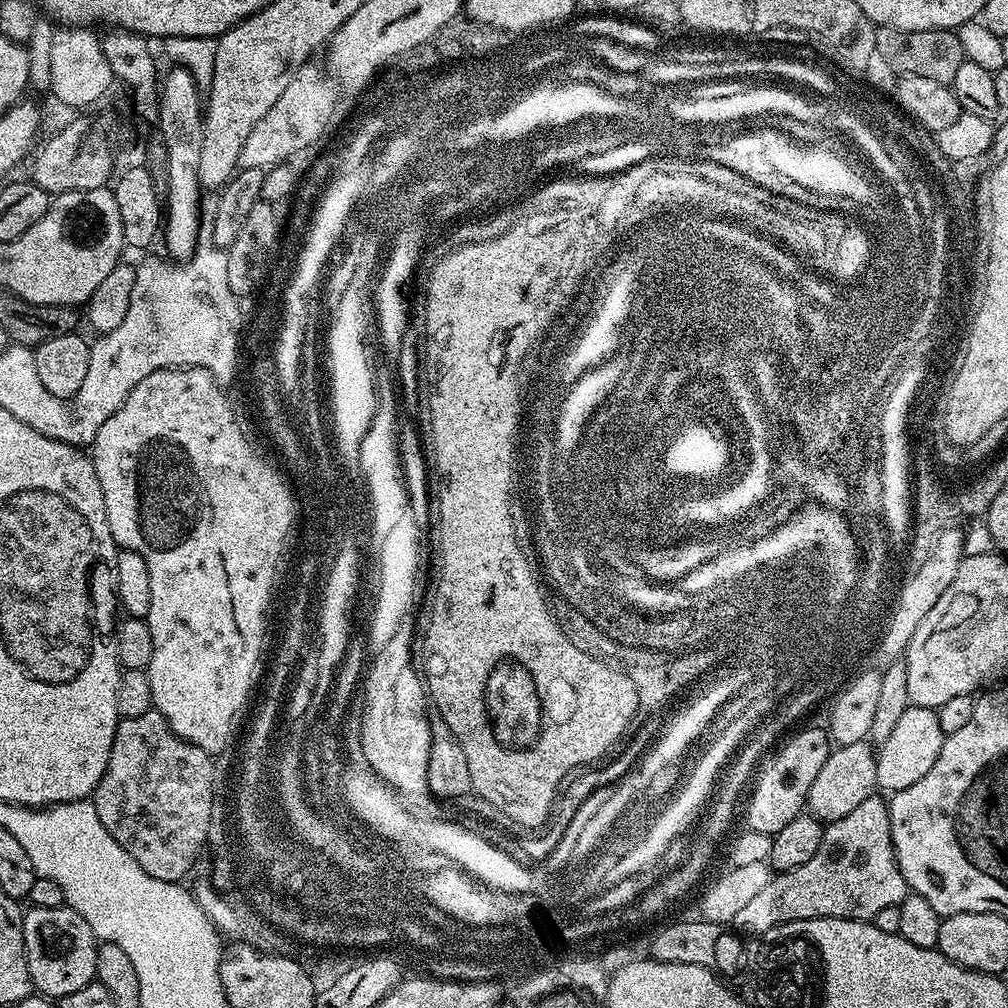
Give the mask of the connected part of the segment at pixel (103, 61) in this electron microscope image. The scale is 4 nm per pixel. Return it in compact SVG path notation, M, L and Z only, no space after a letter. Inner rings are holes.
M63 25L60 27L57 27L55 29L55 32L53 34L53 40L52 40L52 51L51 51L51 67L50 67L50 87L49 91L51 94L53 93L55 98L64 106L68 106L70 108L80 108L76 110L82 110L85 108L82 108L84 106L88 106L96 101L98 101L115 83L115 76L113 74L112 69L110 69L110 62L106 59L105 51L102 50L102 38L97 34L97 36L93 33L95 32L93 29L90 29L86 26L79 26L79 25Z

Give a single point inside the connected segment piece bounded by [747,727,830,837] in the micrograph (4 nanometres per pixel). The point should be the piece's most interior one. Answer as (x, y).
(783, 784)

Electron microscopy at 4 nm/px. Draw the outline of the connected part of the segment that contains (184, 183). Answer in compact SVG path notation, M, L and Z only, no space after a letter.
M169 67L169 72L162 76L158 88L160 109L164 111L164 127L158 130L159 139L164 146L163 169L168 174L168 196L166 192L166 211L162 216L162 244L168 247L170 255L176 262L189 260L196 253L200 240L200 195L202 189L198 178L198 165L202 159L202 134L204 133L204 111L202 95L196 89L195 80L184 67Z

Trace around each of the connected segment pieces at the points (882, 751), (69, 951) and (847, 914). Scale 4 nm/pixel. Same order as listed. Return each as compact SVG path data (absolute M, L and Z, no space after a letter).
M910 706L906 714L902 714L902 719L894 725L894 731L890 733L890 738L886 738L884 744L879 745L876 757L876 787L888 794L906 790L906 786L914 786L918 778L922 778L934 766L938 754L944 745L944 731L940 725L940 714L935 708L918 708Z
M29 907L24 914L24 949L30 970L32 987L48 998L59 998L82 990L96 980L96 950L94 930L74 909Z
M873 794L866 798L866 802L862 802L862 806L850 810L846 818L833 820L825 827L822 846L818 846L818 854L814 854L810 862L802 862L802 866L794 870L773 875L772 880L766 882L765 888L732 920L731 927L737 933L760 938L763 937L760 936L763 932L775 933L783 924L795 920L833 916L872 922L875 921L878 910L897 907L908 895L908 883L896 861L887 803L883 799L880 801L879 795Z

